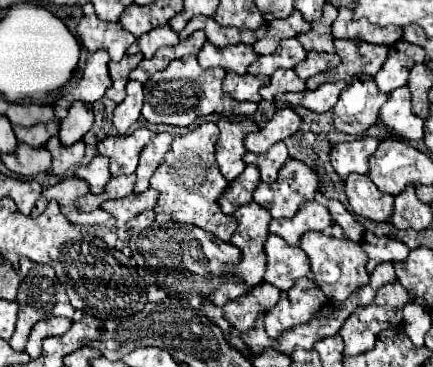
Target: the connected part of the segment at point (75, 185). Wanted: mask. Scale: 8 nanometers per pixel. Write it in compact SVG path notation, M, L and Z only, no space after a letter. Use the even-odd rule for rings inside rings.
M67 177L67 179L63 179L61 183L45 189L43 195L45 195L47 199L57 199L59 205L61 205L61 209L63 209L63 213L75 223L75 213L77 213L77 209L75 209L73 203L75 203L77 197L87 195L87 193L89 193L89 187L87 187L87 183L85 183L83 179L79 179L79 177Z

